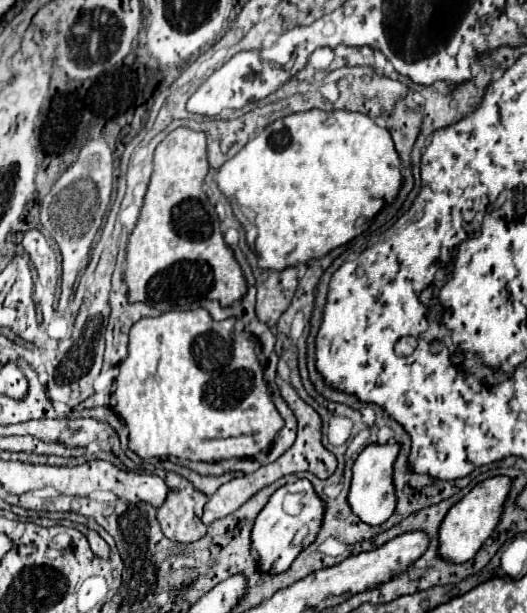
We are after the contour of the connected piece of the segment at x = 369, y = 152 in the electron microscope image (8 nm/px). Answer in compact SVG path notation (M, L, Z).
M311 109L311 111L303 111L303 113L293 113L289 117L277 119L275 123L271 123L269 127L265 127L261 133L257 133L233 159L229 159L217 173L217 183L219 189L227 195L235 217L239 219L239 223L245 227L247 231L247 245L251 247L251 251L257 253L259 257L259 265L263 269L273 269L273 271L283 271L287 267L295 267L299 263L309 263L313 259L321 259L323 255L331 253L333 249L349 243L351 239L357 237L357 219L363 215L365 219L373 219L387 203L391 203L401 185L403 185L403 177L401 177L401 161L399 155L395 151L393 139L389 135L389 131L385 127L379 127L371 117L363 115L363 113L351 113L351 111L321 111L321 109Z

